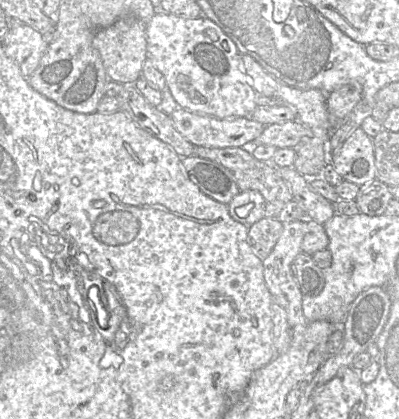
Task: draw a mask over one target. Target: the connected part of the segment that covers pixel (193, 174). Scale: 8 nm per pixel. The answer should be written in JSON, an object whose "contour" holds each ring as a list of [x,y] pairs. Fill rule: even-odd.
{"contour":[[[198,156],[181,158],[188,178],[202,193],[228,205],[240,192],[233,173],[221,164]]]}

